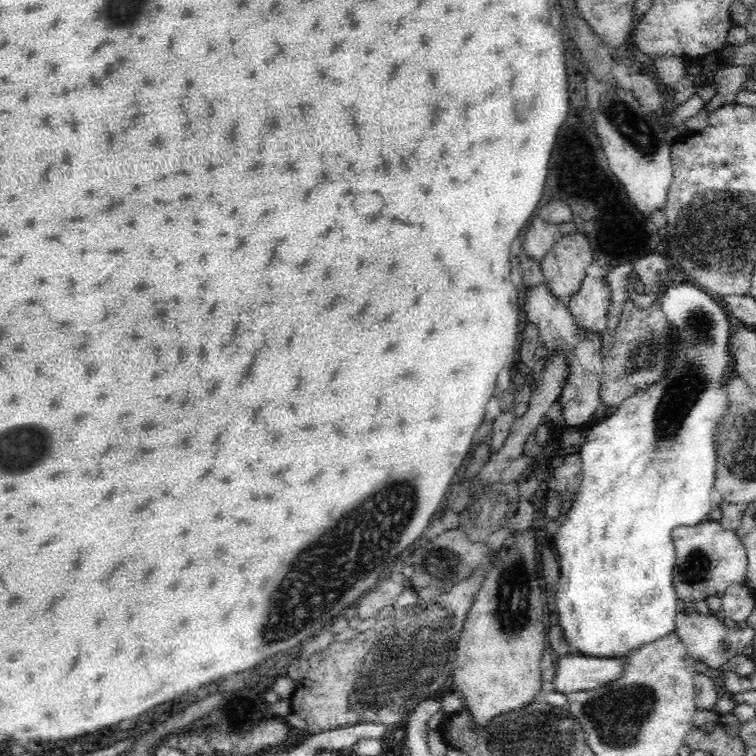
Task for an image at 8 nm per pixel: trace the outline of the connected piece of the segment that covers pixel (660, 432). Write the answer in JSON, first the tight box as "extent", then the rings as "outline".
{"extent":[552,284,734,658],"outline":[[[670,284],[668,286],[668,296],[664,296],[664,312],[668,312],[668,316],[672,316],[672,320],[676,320],[676,324],[680,324],[680,336],[684,336],[684,340],[678,342],[676,352],[672,352],[674,362],[670,364],[666,376],[652,388],[644,390],[644,392],[636,392],[636,396],[630,396],[628,400],[624,400],[624,404],[620,404],[616,408],[616,414],[598,422],[596,426],[586,430],[586,440],[582,444],[580,456],[582,456],[582,486],[576,494],[574,506],[568,510],[566,520],[562,522],[560,530],[554,534],[552,544],[558,552],[558,560],[560,560],[560,572],[562,578],[558,580],[558,598],[556,598],[556,606],[558,606],[558,618],[560,618],[560,626],[564,630],[564,636],[568,638],[570,646],[576,650],[576,654],[582,656],[592,656],[592,658],[620,658],[626,656],[628,652],[636,652],[642,646],[654,644],[662,638],[668,638],[670,634],[676,632],[676,606],[678,606],[678,594],[676,594],[676,586],[674,586],[674,566],[676,566],[676,546],[672,542],[672,532],[678,526],[696,526],[700,522],[710,520],[710,512],[716,510],[714,500],[710,498],[712,494],[712,486],[714,486],[714,478],[716,478],[716,450],[712,448],[712,438],[714,438],[714,428],[718,428],[718,422],[722,418],[722,414],[728,410],[726,406],[726,394],[722,390],[724,380],[730,376],[732,368],[734,368],[734,360],[732,360],[732,332],[730,332],[730,322],[728,316],[722,308],[720,302],[716,302],[718,298],[708,296],[704,290],[700,290],[698,286],[688,284]]]}

